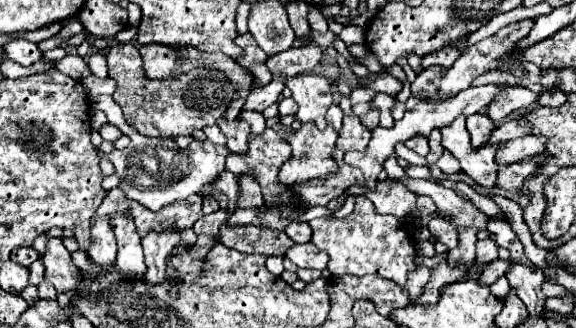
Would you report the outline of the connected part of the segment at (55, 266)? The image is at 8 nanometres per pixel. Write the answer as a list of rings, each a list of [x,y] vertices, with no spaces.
[[[49,238],[47,250],[39,256],[45,266],[45,280],[55,286],[57,292],[65,292],[73,286],[83,286],[85,278],[79,280],[77,266],[71,260],[71,254],[63,246],[61,238]]]

